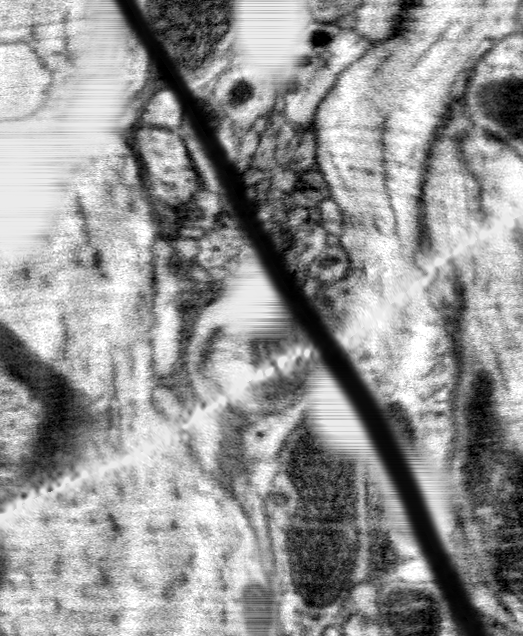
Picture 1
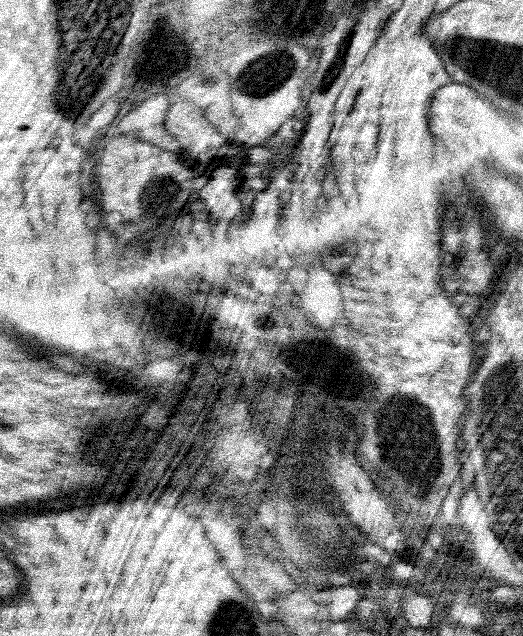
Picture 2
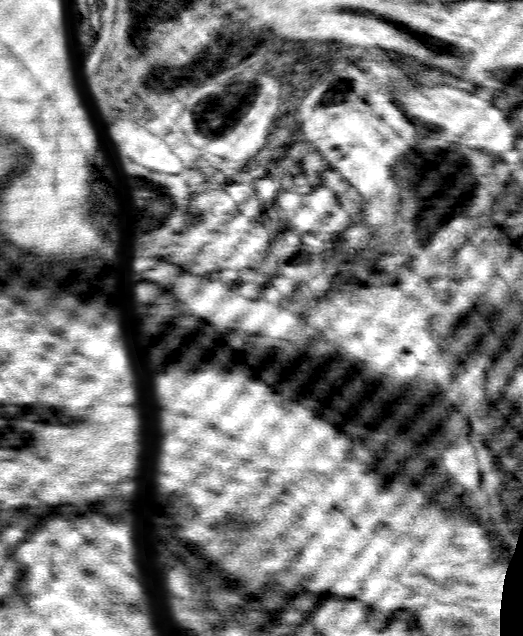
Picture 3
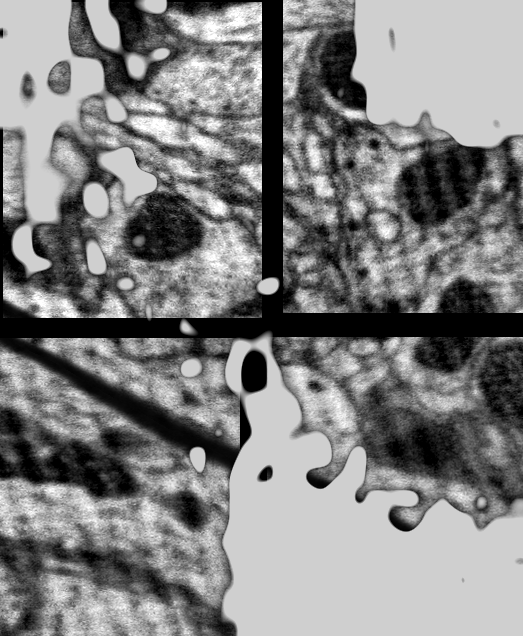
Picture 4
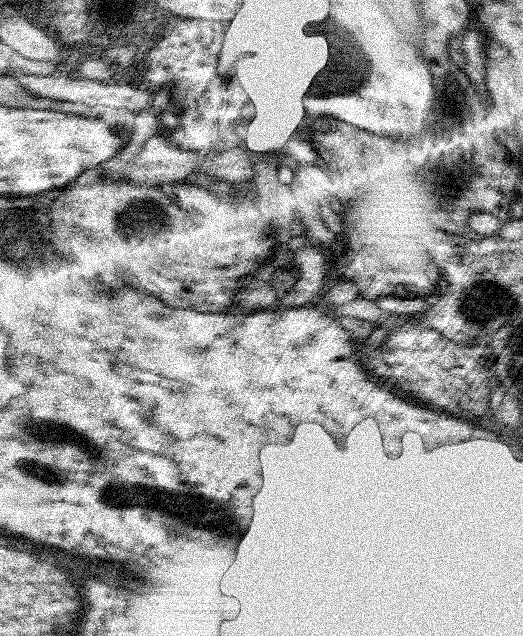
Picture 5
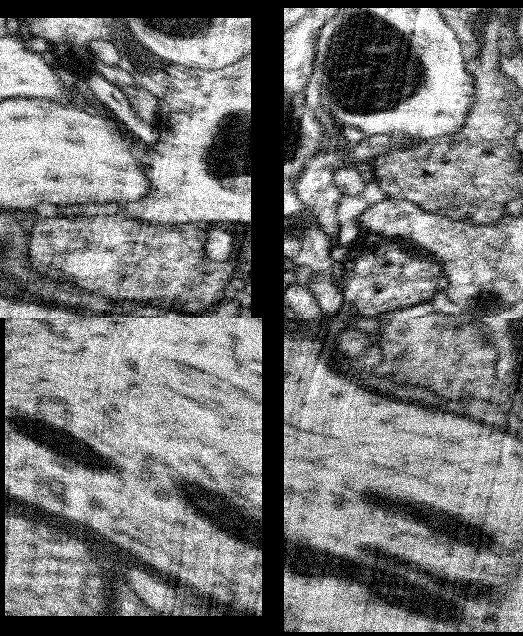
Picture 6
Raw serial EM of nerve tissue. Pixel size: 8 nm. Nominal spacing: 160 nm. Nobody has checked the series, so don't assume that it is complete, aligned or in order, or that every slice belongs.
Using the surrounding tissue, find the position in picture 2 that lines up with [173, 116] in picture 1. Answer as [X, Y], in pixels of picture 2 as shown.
[146, 119]

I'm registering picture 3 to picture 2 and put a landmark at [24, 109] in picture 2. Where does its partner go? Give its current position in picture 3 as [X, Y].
[62, 76]

